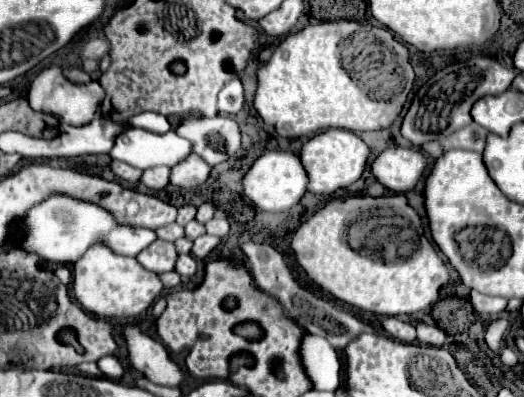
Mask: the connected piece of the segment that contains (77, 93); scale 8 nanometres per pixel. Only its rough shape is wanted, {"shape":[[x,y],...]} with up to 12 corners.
{"shape":[[59,67],[33,79],[35,111],[81,127],[93,121],[105,91],[73,85]]}

